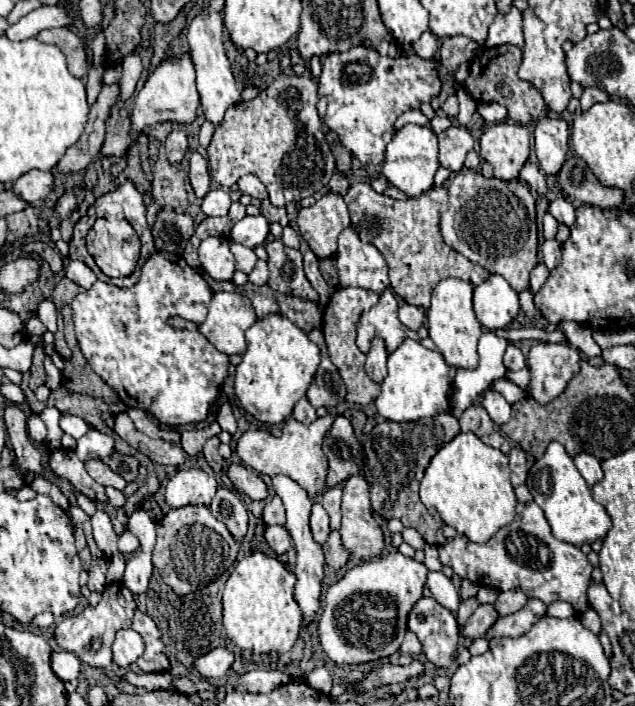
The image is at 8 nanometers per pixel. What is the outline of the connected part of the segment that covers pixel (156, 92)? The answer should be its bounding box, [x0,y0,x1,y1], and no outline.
[132,53,200,133]

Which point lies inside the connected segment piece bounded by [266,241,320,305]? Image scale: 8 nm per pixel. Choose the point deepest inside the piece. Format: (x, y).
(286, 274)

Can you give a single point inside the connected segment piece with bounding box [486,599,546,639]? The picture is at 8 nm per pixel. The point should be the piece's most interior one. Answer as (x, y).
(517, 624)

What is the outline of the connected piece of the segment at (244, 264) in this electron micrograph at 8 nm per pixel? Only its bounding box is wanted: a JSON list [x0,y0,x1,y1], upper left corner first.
[230,243,258,273]

